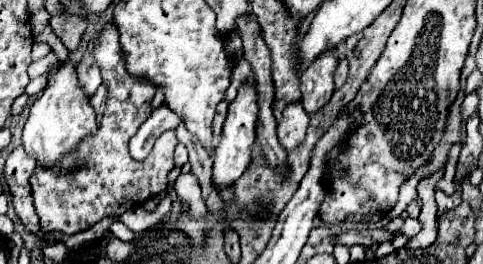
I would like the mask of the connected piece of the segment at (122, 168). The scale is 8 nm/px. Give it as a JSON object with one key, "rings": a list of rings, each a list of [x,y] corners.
{"rings":[[[112,23],[104,25],[100,45],[96,45],[94,57],[102,71],[102,85],[92,95],[98,129],[96,135],[90,135],[82,141],[78,155],[68,155],[68,159],[64,159],[64,167],[76,167],[76,163],[80,163],[80,171],[66,175],[64,171],[52,171],[52,167],[36,167],[30,179],[34,207],[40,217],[40,229],[44,231],[44,245],[50,245],[50,237],[46,237],[46,233],[50,231],[60,231],[64,235],[80,233],[84,229],[90,229],[104,217],[118,219],[128,209],[138,207],[146,199],[166,191],[168,173],[174,169],[174,147],[178,145],[174,131],[162,133],[156,139],[152,153],[144,161],[134,161],[128,153],[130,137],[152,113],[150,101],[156,89],[150,83],[144,83],[142,79],[132,79],[126,73],[120,55],[118,31]]]}

